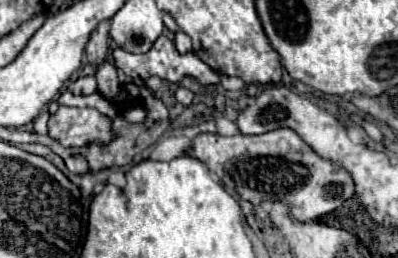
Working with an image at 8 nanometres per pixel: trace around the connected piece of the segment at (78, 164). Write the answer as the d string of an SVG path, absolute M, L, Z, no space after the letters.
M71 156L71 160L65 160L65 164L67 164L67 168L73 172L73 174L79 174L79 176L83 176L83 174L87 174L89 172L89 168L87 168L87 160L83 158L83 156Z

